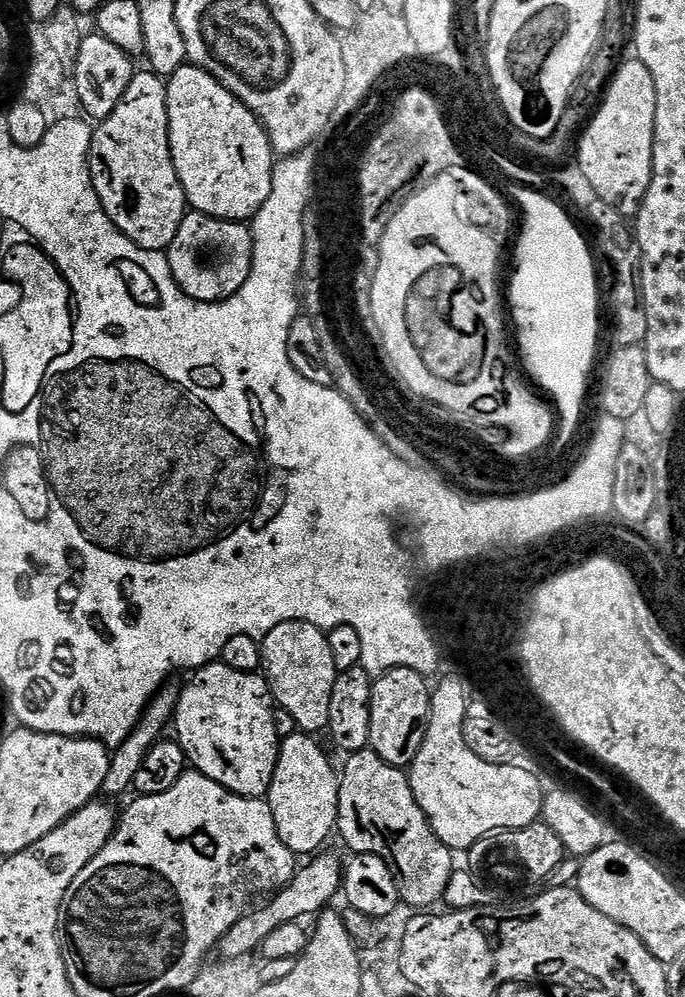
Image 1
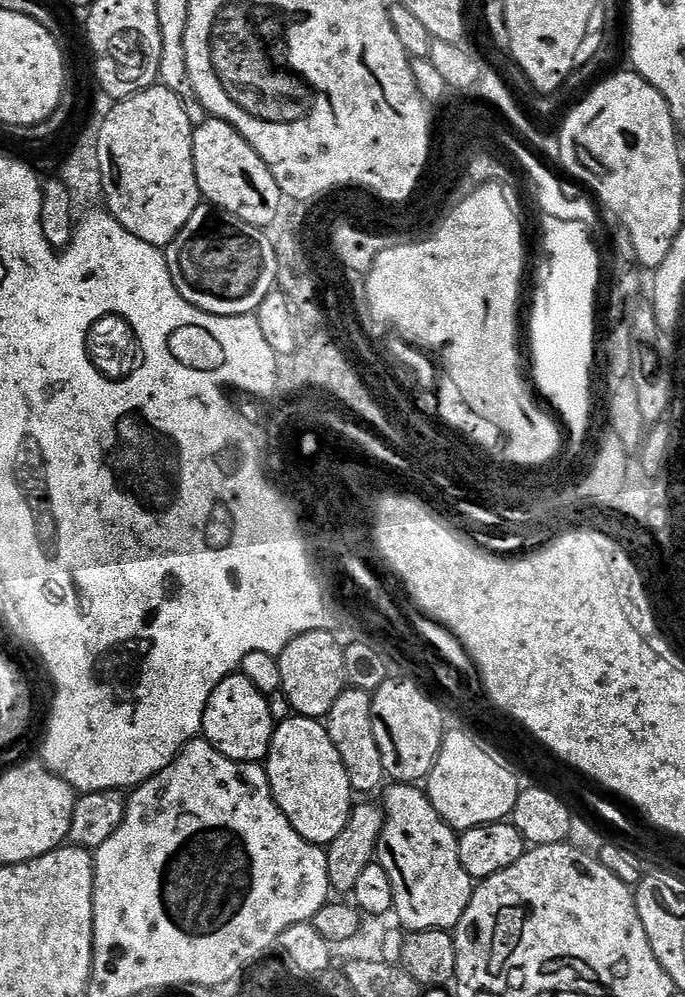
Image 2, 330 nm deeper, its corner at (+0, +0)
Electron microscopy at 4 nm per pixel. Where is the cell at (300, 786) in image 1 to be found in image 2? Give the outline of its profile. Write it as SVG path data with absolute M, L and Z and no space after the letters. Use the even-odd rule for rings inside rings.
M292 714L289 717L272 729L266 757L270 790L290 826L294 826L306 842L327 846L346 830L346 822L352 813L354 793L350 778L327 727L311 716Z

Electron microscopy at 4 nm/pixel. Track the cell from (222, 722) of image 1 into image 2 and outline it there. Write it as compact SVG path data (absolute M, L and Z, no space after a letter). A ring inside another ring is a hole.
M233 674L227 676L210 694L210 702L206 702L206 714L204 715L204 726L202 729L203 739L208 740L220 751L220 754L231 760L246 760L249 762L260 762L268 755L268 747L272 741L272 729L274 719L272 720L272 708L269 697L262 695L258 686L250 682L242 674Z

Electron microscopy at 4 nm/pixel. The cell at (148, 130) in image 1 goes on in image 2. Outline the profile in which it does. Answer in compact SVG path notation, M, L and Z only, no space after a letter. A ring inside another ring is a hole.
M153 86L135 92L132 96L119 101L114 110L110 110L110 118L102 122L102 130L98 134L98 166L102 166L102 200L107 211L134 238L142 238L142 242L150 242L157 246L167 246L180 233L182 226L190 222L190 214L202 202L198 178L194 170L194 142L192 134L194 125L186 114L184 104L169 88Z

